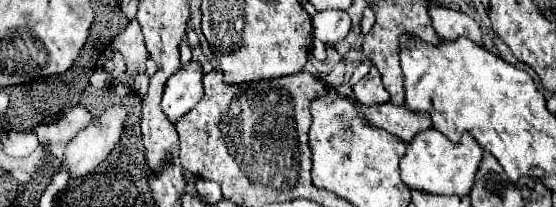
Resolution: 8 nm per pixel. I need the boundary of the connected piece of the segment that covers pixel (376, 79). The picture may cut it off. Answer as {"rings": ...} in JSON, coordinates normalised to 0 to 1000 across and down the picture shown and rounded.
{"rings":[[[667,324],[664,362],[656,362],[646,401],[635,411],[635,449],[638,449],[638,478],[646,478],[649,507],[678,507],[678,498],[685,507],[685,498],[700,488],[696,430],[689,420],[685,362],[674,324]]]}

